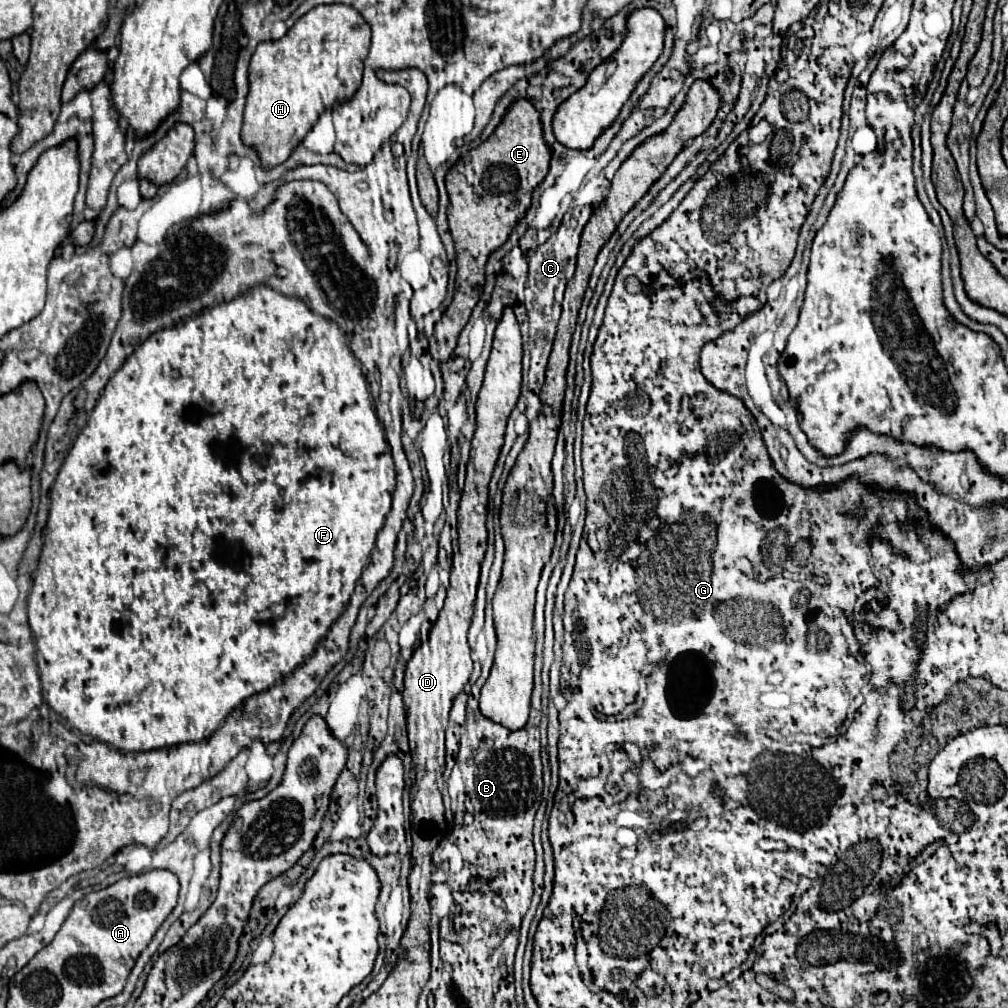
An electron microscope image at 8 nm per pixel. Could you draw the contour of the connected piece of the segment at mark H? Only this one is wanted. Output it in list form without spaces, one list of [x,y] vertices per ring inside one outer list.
[[[319,4],[303,14],[281,40],[261,42],[255,48],[249,62],[243,142],[257,148],[263,166],[285,162],[325,108],[355,94],[369,44],[371,28],[353,6]]]

